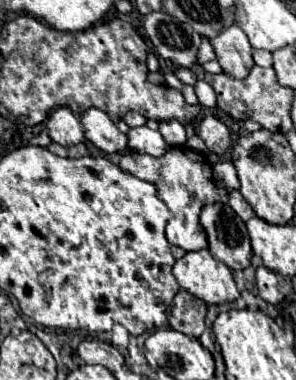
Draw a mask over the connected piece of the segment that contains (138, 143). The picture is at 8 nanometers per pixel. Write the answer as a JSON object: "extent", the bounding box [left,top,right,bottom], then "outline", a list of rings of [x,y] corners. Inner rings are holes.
{"extent":[128,125,168,157],"outline":[[[146,125],[134,127],[134,129],[128,131],[128,147],[138,151],[138,153],[152,155],[152,157],[160,157],[168,149],[164,137],[158,131],[146,127]]]}

